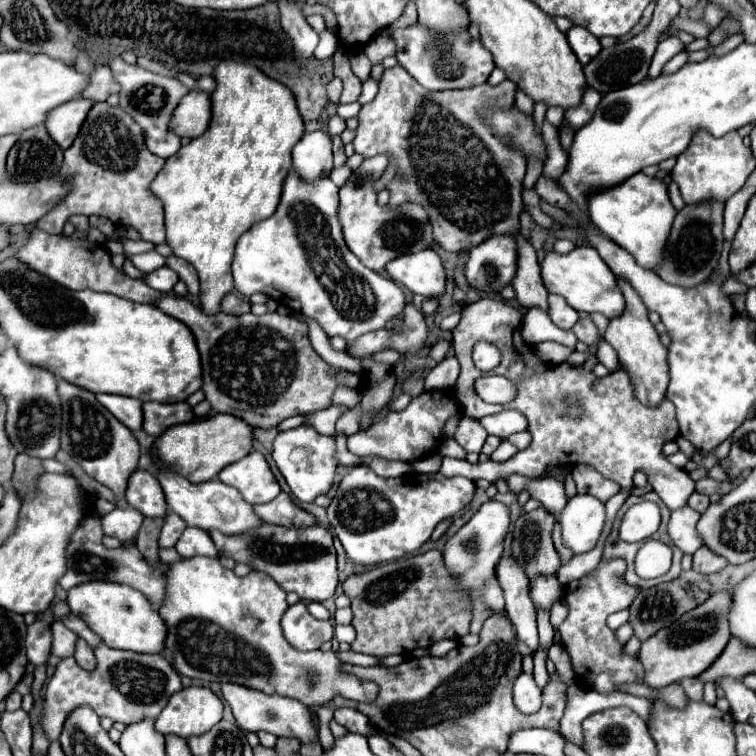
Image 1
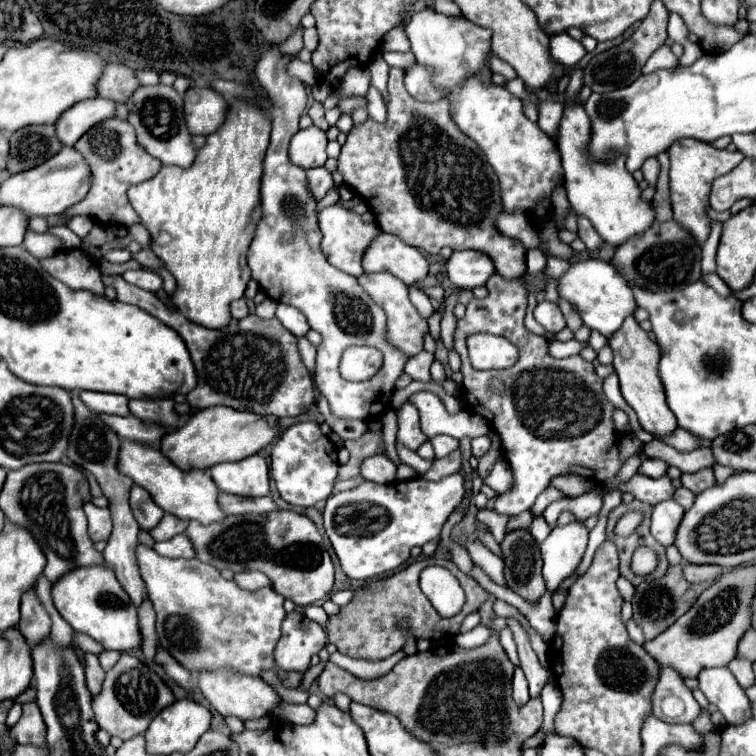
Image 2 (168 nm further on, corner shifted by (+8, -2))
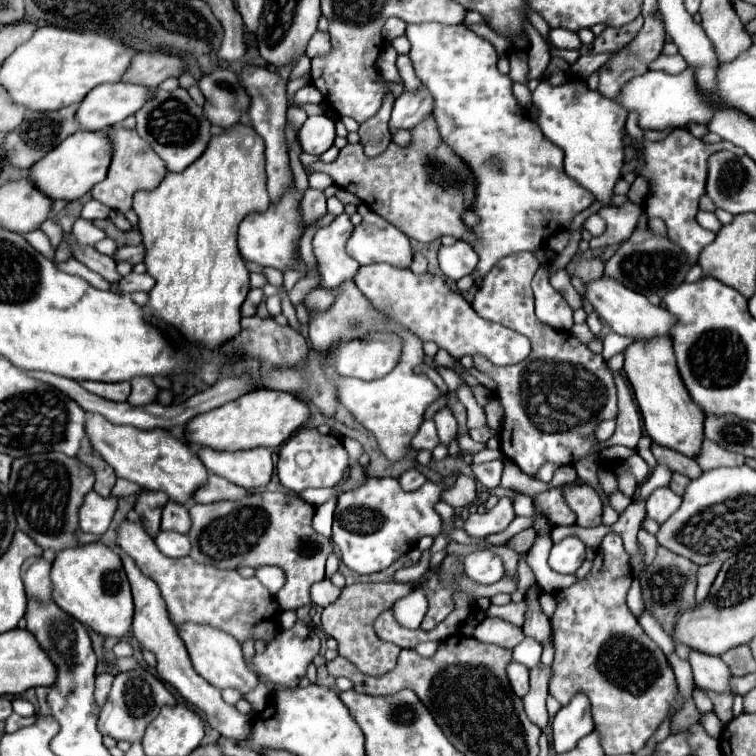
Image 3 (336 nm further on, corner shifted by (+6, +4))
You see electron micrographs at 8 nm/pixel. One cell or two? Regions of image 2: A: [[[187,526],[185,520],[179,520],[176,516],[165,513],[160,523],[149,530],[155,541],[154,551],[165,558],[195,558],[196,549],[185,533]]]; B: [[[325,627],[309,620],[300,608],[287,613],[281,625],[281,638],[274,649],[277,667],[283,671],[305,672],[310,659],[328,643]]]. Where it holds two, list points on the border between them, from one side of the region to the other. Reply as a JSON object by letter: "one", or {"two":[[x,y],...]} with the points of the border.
{"A":{"two":[[184,533],[177,533],[168,539],[155,542]]},"B":"one"}

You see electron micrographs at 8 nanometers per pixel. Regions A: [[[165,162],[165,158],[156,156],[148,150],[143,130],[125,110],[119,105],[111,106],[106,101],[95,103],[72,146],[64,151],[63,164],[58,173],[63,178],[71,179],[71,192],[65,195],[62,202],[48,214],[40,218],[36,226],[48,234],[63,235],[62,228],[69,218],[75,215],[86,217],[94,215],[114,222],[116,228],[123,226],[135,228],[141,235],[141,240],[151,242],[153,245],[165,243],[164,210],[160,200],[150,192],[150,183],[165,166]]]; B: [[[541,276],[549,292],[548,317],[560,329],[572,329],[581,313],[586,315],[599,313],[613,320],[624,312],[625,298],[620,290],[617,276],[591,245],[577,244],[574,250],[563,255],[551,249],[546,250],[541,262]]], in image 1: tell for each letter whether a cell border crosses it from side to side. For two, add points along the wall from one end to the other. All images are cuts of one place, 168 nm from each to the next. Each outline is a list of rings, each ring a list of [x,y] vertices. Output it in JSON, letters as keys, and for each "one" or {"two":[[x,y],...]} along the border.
{"A":"one","B":{"two":[[549,293],[560,295],[579,314]]}}

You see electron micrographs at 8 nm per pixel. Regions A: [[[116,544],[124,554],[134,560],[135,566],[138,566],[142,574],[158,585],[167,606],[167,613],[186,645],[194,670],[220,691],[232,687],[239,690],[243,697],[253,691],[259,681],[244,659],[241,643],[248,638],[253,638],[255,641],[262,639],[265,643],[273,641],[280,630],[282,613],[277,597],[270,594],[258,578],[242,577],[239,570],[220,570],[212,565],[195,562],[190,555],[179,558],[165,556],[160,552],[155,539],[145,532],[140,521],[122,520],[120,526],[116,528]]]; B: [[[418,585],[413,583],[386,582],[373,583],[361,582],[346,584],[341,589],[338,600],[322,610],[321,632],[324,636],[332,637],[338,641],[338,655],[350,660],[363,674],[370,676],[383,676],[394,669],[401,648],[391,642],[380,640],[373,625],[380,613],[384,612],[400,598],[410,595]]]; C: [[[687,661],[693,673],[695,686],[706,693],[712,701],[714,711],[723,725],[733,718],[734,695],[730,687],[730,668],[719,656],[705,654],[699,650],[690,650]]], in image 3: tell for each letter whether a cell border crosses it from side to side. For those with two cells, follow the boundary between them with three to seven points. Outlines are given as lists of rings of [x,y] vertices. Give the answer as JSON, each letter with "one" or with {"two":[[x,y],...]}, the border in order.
{"A":{"two":[[176,626],[192,621],[198,624],[215,626],[230,633],[240,643]]},"B":"one","C":{"two":[[702,690],[705,688],[713,692],[731,693]]}}

